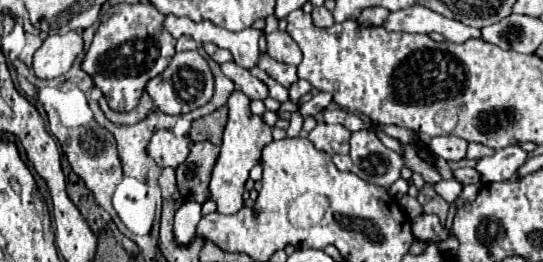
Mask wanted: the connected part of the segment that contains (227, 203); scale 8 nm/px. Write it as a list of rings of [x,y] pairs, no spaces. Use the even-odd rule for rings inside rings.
[[[236,90],[228,98],[226,106],[228,106],[230,114],[228,114],[226,130],[224,130],[222,150],[220,150],[220,156],[218,156],[214,172],[212,172],[210,192],[212,192],[212,200],[218,204],[218,212],[234,214],[244,206],[244,200],[242,200],[244,184],[248,180],[252,166],[258,164],[262,148],[272,142],[272,128],[260,116],[250,112],[250,98],[246,94],[242,94],[240,90]]]

